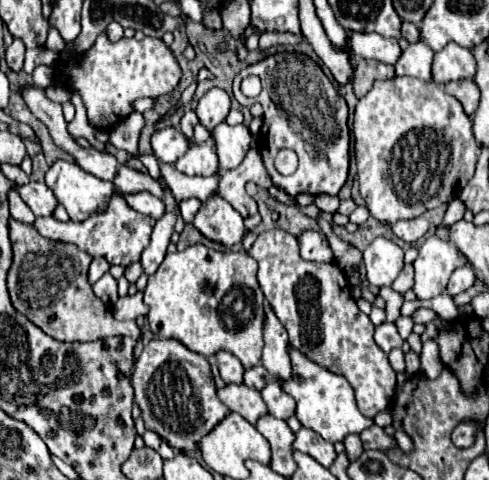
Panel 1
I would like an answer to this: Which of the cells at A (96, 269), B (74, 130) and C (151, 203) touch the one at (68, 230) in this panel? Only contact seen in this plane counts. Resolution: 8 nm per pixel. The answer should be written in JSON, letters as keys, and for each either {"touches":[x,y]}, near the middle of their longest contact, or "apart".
{"A":{"touches":[104,258]},"B":"apart","C":{"touches":[138,211]}}

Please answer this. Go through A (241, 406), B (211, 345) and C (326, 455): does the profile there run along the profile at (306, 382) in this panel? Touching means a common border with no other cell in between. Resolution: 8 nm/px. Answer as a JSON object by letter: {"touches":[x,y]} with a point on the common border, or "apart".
{"A":"apart","B":"apart","C":{"touches":[319,434]}}

